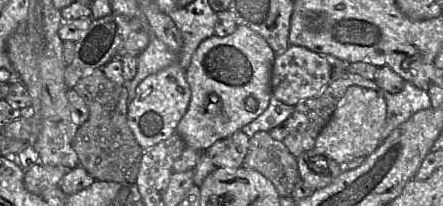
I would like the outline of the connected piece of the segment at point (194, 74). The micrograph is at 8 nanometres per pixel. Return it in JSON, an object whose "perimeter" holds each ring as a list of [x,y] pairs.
{"perimeter":[[[238,25],[236,30],[226,37],[214,34],[202,41],[185,71],[191,99],[175,132],[183,139],[185,145],[205,151],[218,140],[229,137],[261,115],[268,108],[272,98],[271,73],[275,56],[276,53],[266,40],[245,25]]]}

